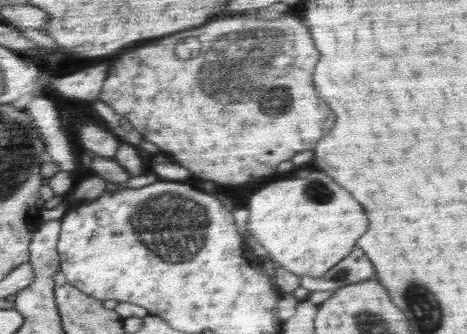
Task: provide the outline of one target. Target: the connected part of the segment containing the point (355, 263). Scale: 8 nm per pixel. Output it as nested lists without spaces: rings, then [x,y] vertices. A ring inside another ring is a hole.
[[[355,248],[341,262],[330,268],[323,276],[299,276],[300,286],[310,292],[333,290],[363,282],[363,280],[376,279],[375,267],[365,258],[365,254]]]

